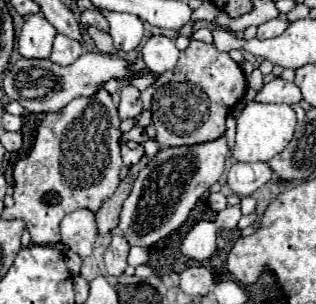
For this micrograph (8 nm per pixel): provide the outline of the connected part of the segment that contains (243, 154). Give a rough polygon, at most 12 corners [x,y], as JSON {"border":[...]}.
{"border":[[250,101],[236,119],[236,161],[270,161],[290,143],[290,105]]}

